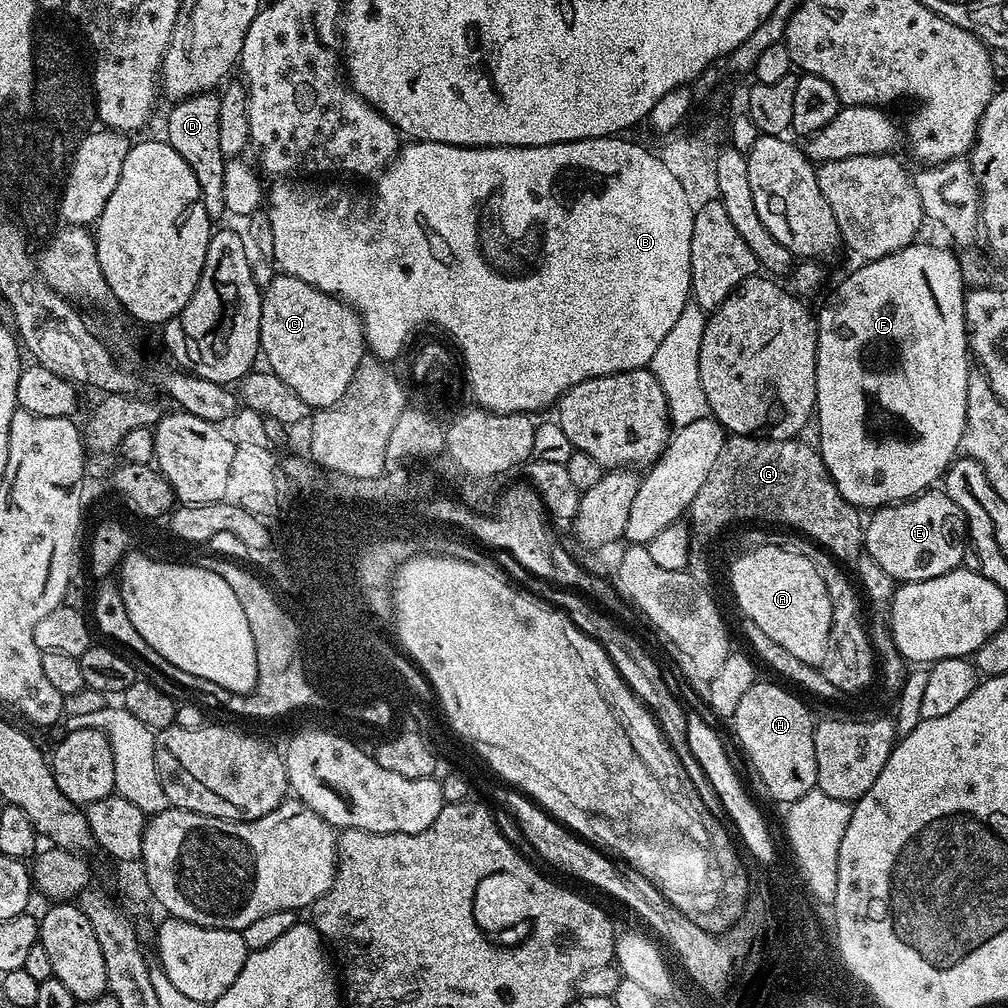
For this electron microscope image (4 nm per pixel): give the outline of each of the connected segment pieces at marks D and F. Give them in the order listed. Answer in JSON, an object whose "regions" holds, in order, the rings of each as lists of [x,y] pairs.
{"regions":[[[[215,91],[199,92],[196,96],[187,96],[185,100],[177,100],[168,112],[168,133],[166,139],[168,144],[194,170],[194,178],[198,178],[198,190],[202,206],[206,206],[206,214],[209,218],[223,217],[224,195],[224,161],[222,149],[218,144],[218,114],[219,95]]],[[[913,242],[906,245],[902,250],[898,250],[894,254],[886,254],[877,260],[870,260],[861,263],[861,268],[856,268],[840,285],[836,288],[836,293],[828,300],[828,305],[821,312],[818,312],[816,322],[816,410],[814,413],[814,424],[820,427],[820,444],[818,443],[818,451],[822,462],[826,466],[826,470],[830,474],[830,478],[834,482],[834,486],[838,486],[838,494],[842,494],[842,498],[846,498],[846,502],[850,502],[856,509],[875,510],[877,508],[885,508],[887,504],[897,504],[900,500],[908,500],[912,496],[918,496],[921,492],[929,491],[933,487],[932,484],[941,479],[948,470],[948,465],[957,459],[958,449],[961,447],[964,438],[964,427],[966,426],[966,382],[968,381],[968,373],[970,371],[970,349],[968,347],[968,330],[964,326],[964,298],[966,295],[966,287],[962,280],[962,272],[959,269],[959,258],[955,251],[943,248],[940,244],[920,244],[921,242]]]]}

